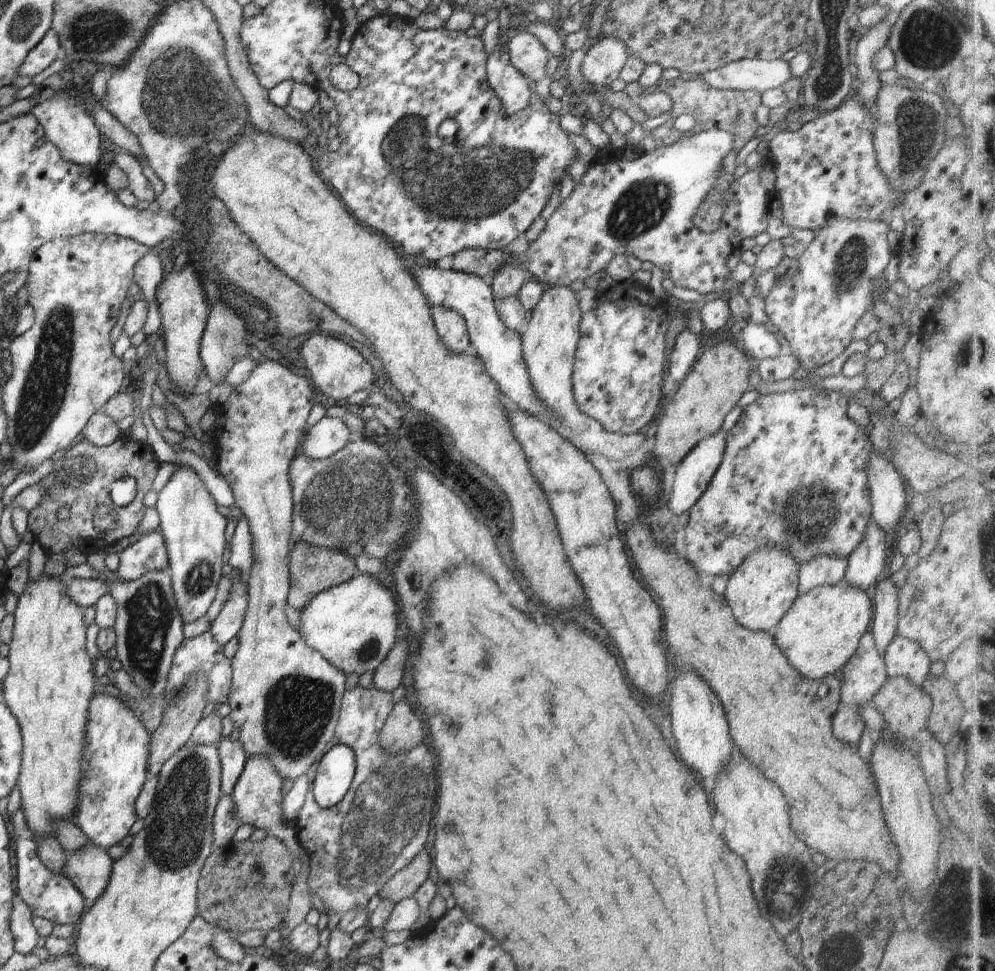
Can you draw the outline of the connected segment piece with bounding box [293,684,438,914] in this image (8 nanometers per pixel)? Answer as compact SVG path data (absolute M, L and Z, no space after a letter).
M373 684L345 689L341 698L339 721L334 736L328 742L326 750L336 745L349 746L355 754L355 777L346 796L329 809L323 809L316 801L311 789L305 796L305 803L298 811L293 827L297 832L300 846L309 856L309 889L322 900L325 908L332 914L344 914L353 908L370 906L374 894L378 894L382 885L401 868L404 868L422 849L428 838L432 810L436 802L436 768L434 756L426 746L415 746L412 750L399 755L390 754L378 740L387 715L394 708L391 692L377 689Z

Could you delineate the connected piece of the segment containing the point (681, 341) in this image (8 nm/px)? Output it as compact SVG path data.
M686 328L676 336L670 360L667 360L667 370L676 384L681 384L696 362L696 354L700 354L700 345L700 338L690 329Z

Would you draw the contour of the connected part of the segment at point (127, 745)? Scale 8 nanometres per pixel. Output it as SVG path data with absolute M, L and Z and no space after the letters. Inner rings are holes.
M112 689L92 695L87 715L88 720L85 726L87 743L84 745L82 753L81 775L79 776L78 798L73 822L89 838L90 843L106 850L114 844L119 844L127 834L130 834L132 824L138 820L135 800L150 775L147 760L151 736L144 723L134 715L132 709L117 698Z

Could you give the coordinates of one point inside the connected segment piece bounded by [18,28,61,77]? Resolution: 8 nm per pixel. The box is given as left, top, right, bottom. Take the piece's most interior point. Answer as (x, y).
(48, 49)

